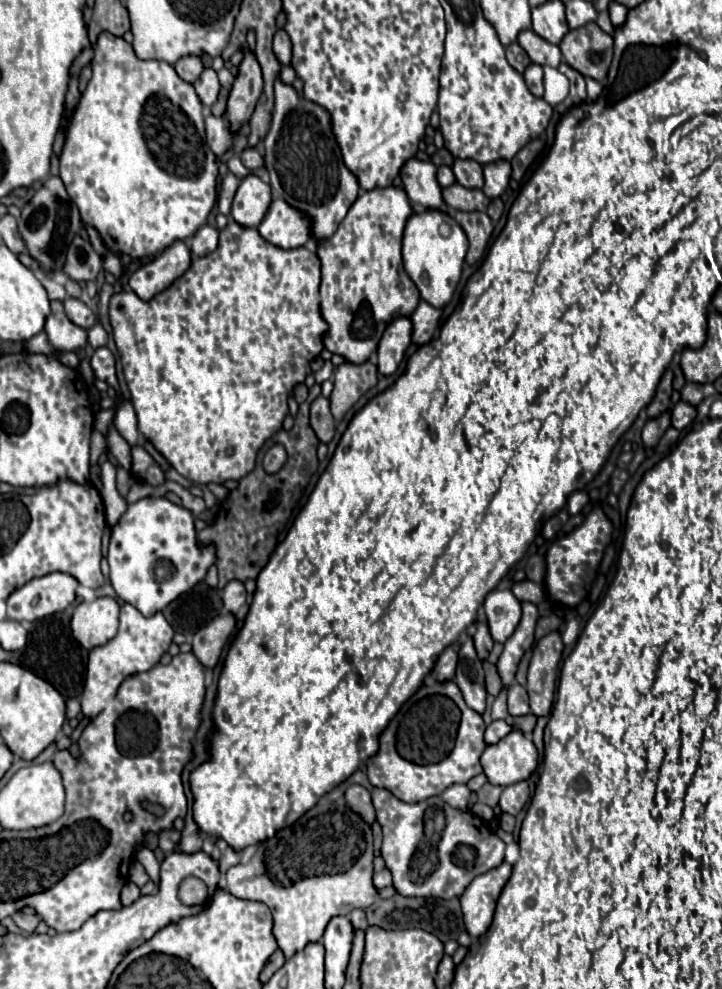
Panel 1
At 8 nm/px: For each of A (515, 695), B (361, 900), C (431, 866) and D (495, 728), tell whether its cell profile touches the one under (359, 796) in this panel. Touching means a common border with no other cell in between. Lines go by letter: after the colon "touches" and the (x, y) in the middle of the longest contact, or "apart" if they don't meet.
A: apart
B: touches (358, 813)
C: touches (373, 804)
D: apart

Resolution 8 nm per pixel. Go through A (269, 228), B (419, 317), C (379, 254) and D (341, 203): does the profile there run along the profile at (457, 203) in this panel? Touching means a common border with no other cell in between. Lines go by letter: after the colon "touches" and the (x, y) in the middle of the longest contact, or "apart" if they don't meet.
A: apart
B: apart
C: apart
D: apart

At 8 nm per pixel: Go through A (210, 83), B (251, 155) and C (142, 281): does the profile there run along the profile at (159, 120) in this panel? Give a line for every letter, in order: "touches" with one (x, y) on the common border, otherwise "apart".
A: touches (197, 96)
B: apart
C: touches (167, 247)

